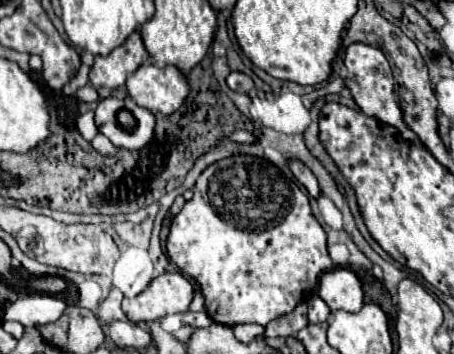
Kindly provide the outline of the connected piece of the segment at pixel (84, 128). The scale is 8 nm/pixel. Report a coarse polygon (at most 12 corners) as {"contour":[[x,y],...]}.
{"contour":[[93,112],[77,120],[81,136],[89,142],[99,134]]}

